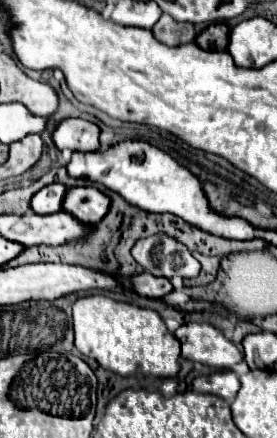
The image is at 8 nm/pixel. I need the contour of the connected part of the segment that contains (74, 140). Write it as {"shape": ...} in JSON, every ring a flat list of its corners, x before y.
{"shape":[[68,118,62,120,54,132,54,144,60,150,72,150,72,152,96,152,100,150,100,128,94,122,80,120,80,118]]}

